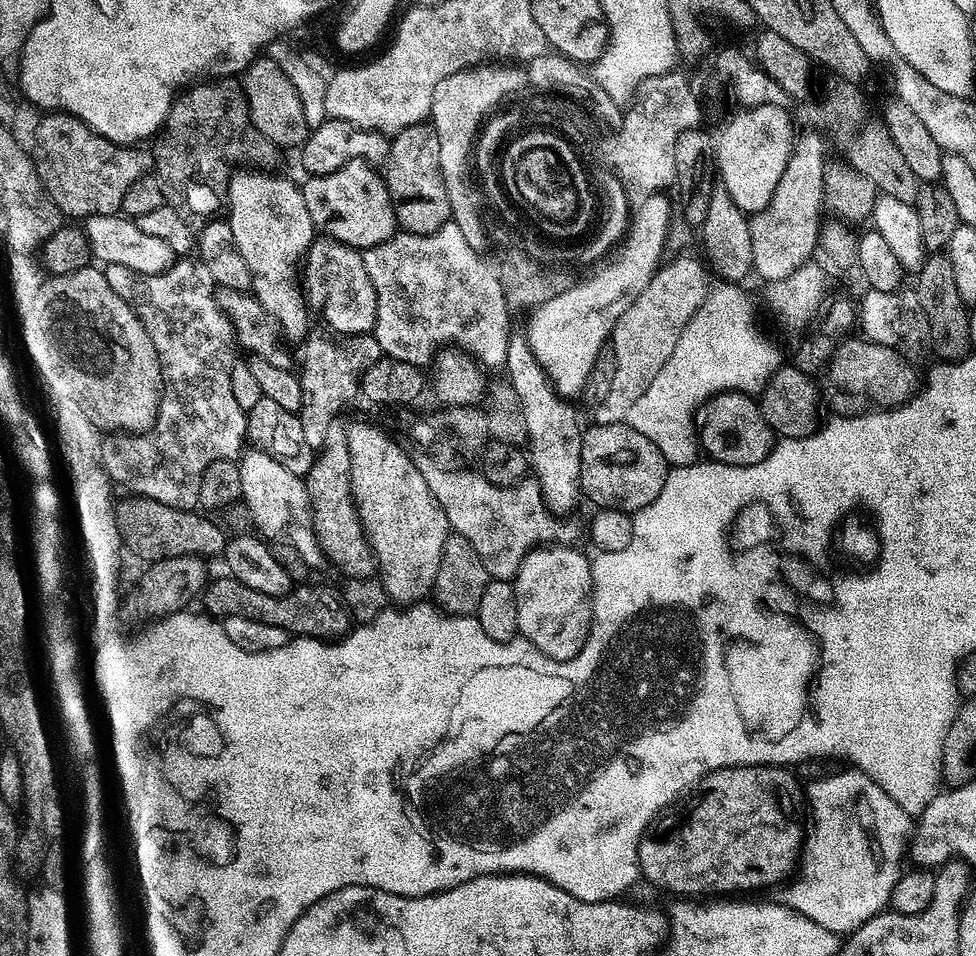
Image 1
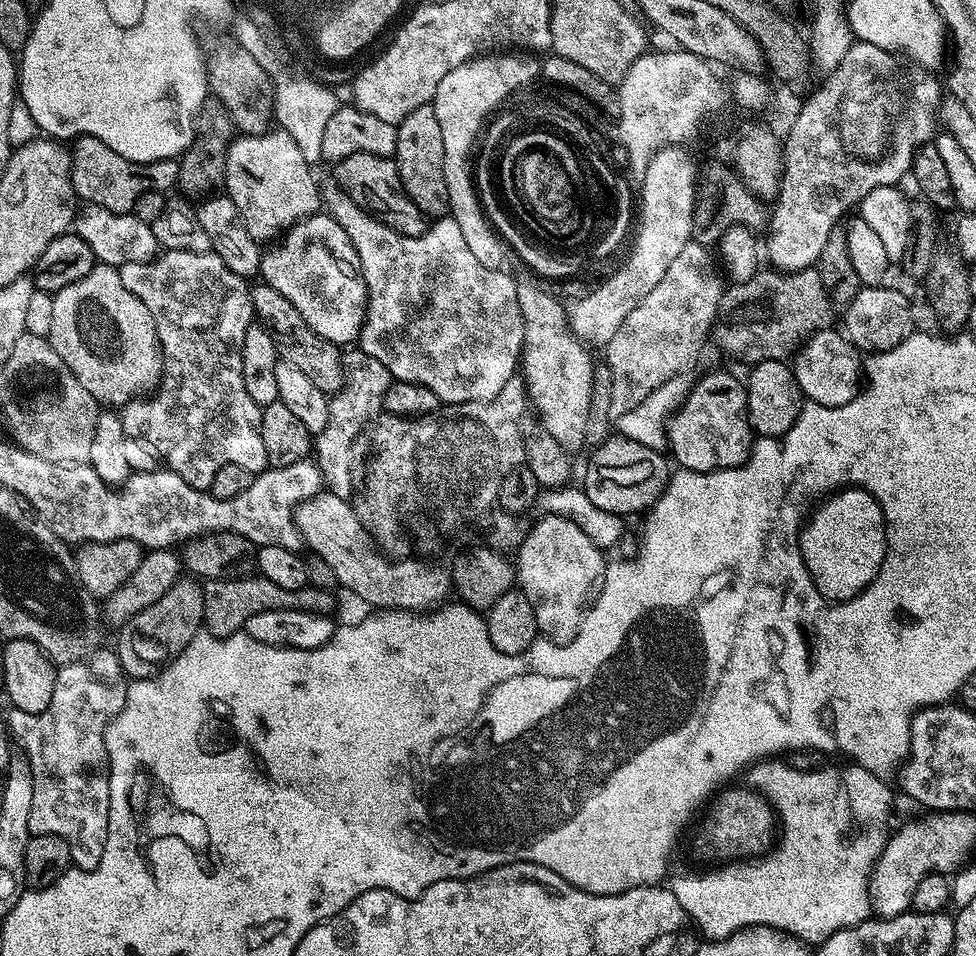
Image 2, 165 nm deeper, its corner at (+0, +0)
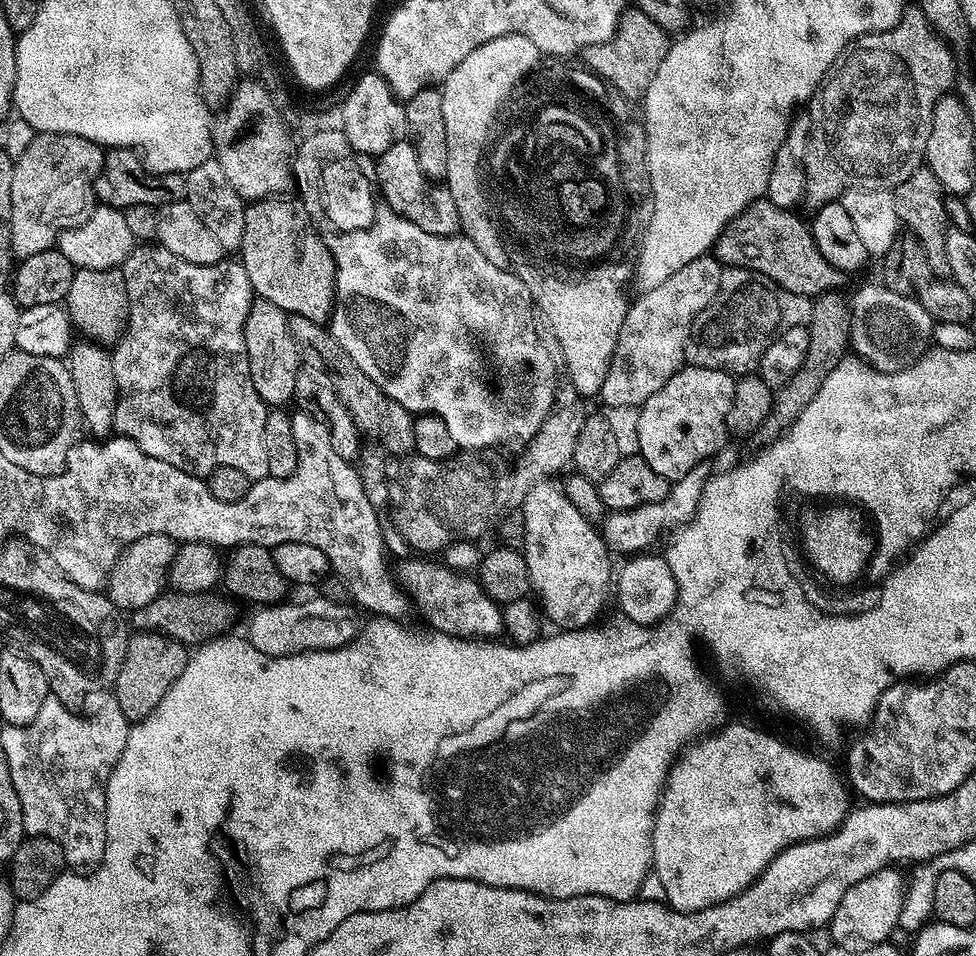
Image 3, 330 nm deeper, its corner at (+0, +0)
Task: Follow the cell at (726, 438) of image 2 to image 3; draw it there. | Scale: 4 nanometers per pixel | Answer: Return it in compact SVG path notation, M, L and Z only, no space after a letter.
M685 366L676 372L658 390L658 394L651 396L645 404L639 407L640 417L638 418L638 455L644 459L646 466L657 474L662 474L670 482L676 482L683 476L688 476L703 460L708 460L724 444L724 436L729 435L728 411L730 402L734 398L736 380L733 373L726 372L722 368L697 368Z

